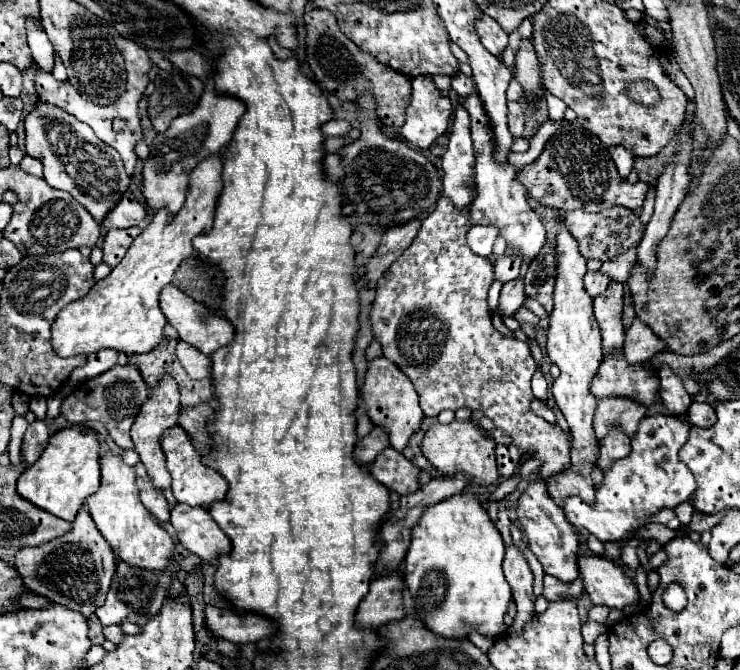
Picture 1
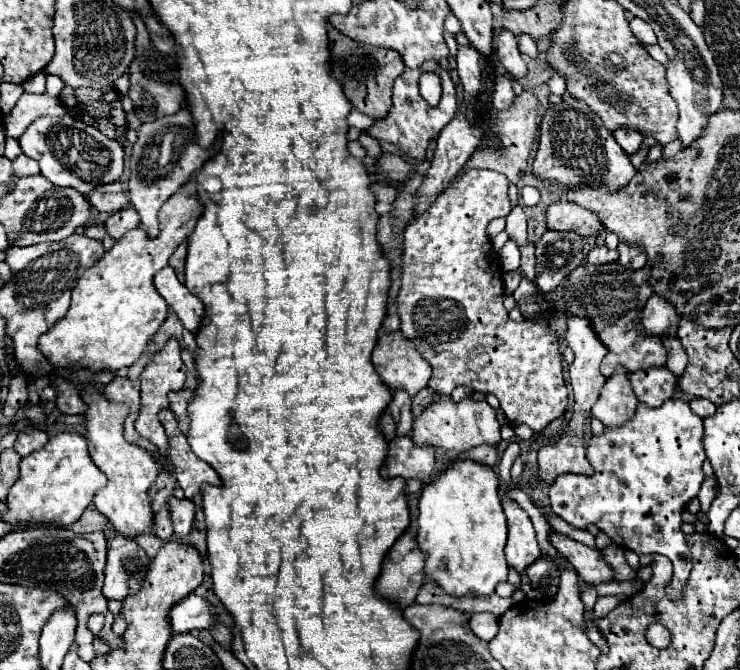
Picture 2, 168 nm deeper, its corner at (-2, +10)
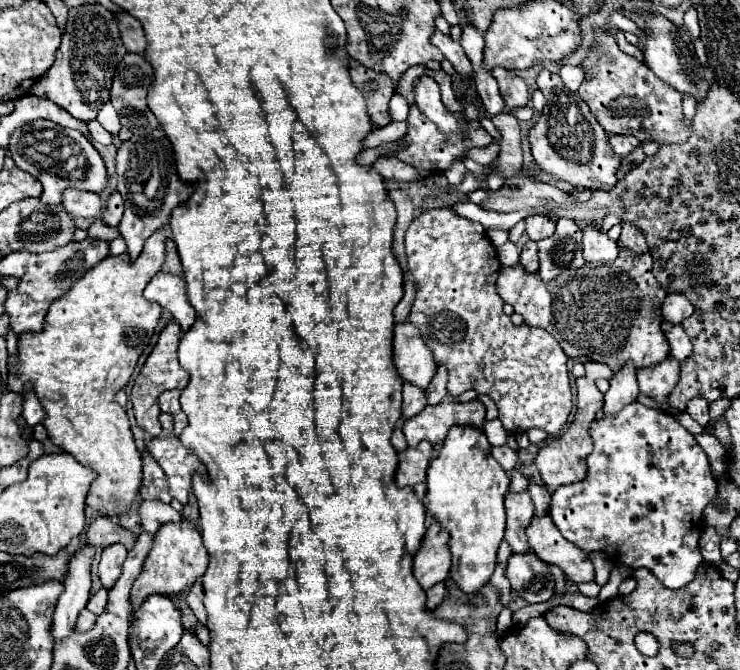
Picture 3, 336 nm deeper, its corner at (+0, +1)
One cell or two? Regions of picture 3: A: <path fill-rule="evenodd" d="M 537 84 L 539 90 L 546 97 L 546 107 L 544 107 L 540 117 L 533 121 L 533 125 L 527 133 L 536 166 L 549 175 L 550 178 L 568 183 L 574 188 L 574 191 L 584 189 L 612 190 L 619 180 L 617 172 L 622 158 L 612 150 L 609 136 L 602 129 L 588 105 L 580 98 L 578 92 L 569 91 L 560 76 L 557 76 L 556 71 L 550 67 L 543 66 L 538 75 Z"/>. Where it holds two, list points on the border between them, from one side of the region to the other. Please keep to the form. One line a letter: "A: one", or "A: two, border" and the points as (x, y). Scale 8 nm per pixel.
A: one

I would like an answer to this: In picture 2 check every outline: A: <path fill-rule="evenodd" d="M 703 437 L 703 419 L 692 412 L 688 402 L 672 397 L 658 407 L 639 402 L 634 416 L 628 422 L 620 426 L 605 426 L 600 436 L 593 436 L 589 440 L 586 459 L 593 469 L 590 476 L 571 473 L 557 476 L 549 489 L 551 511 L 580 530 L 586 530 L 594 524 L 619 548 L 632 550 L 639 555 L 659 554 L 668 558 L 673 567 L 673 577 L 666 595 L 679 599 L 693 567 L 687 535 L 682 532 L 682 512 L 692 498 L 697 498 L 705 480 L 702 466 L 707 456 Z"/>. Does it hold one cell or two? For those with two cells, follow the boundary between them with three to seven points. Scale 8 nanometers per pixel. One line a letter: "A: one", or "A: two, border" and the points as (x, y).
A: one

